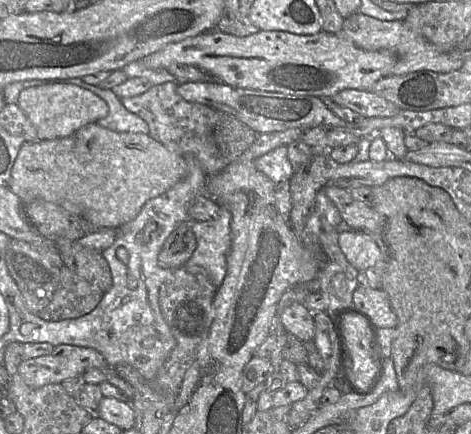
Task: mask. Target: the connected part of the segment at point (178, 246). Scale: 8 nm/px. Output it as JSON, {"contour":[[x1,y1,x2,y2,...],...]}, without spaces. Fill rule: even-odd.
{"contour":[[192,221,182,222,167,238,158,256,162,268,176,269,184,266,197,248]]}

